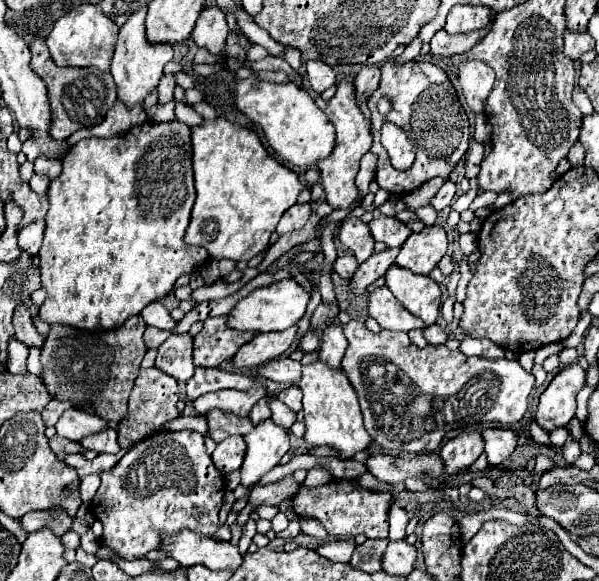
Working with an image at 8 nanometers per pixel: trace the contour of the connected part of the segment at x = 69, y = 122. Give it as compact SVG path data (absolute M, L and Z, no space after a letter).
M38 36L30 44L32 52L32 68L48 86L48 96L50 96L50 108L52 108L52 138L64 140L72 136L80 128L92 128L100 124L106 116L106 112L114 106L116 102L116 86L112 80L112 74L104 74L98 68L60 68L54 64L54 60L48 54L46 38Z

